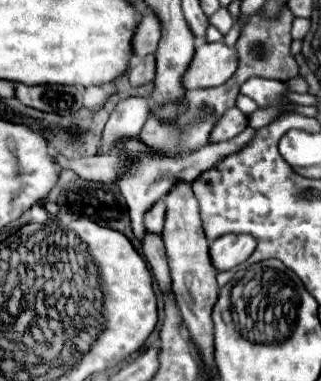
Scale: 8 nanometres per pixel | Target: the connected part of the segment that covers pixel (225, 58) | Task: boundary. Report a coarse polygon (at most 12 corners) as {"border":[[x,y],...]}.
{"border":[[203,43],[185,87],[219,87],[239,65],[233,47]]}

